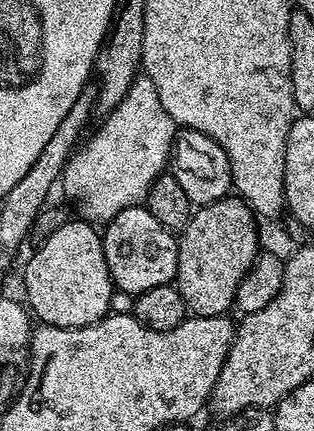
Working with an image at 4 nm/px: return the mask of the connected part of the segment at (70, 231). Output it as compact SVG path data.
M70 219L53 231L53 235L34 252L23 269L23 289L27 292L25 301L30 312L42 324L72 329L92 325L108 316L112 308L113 286L109 267L105 263L103 238L92 222Z

